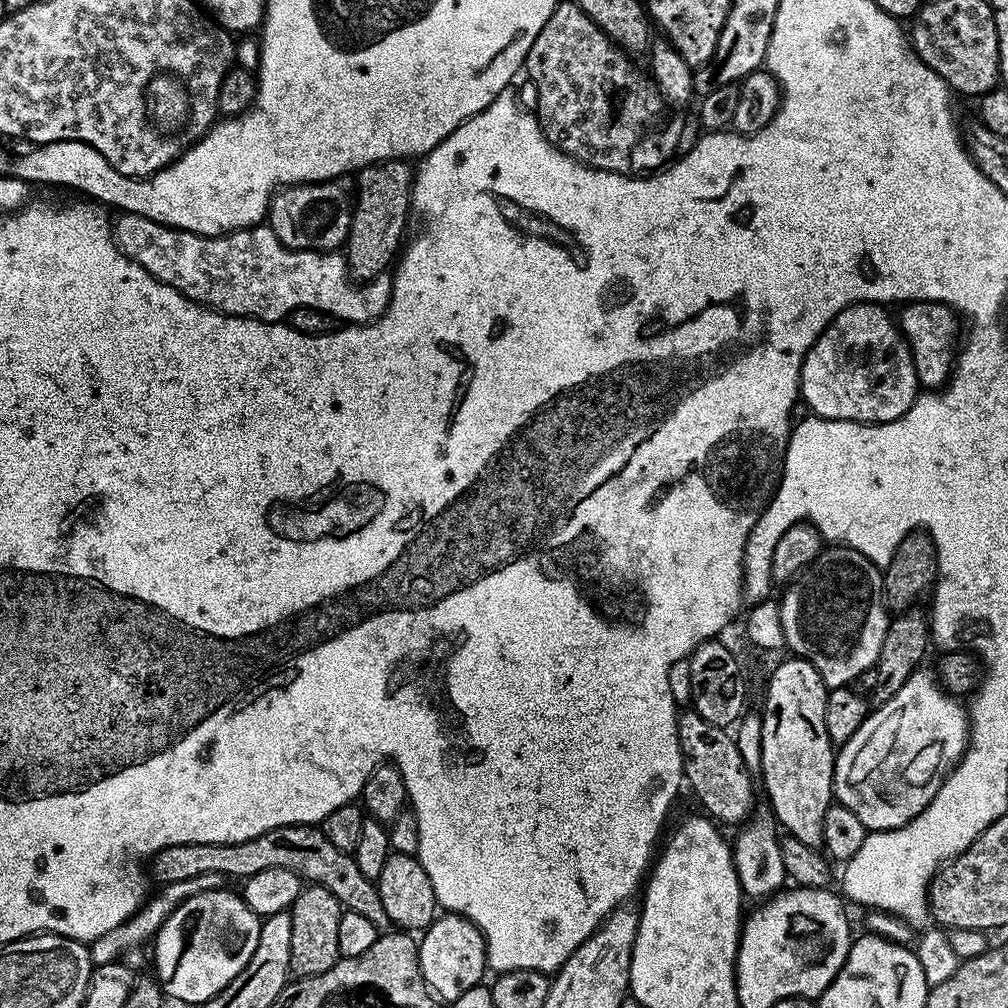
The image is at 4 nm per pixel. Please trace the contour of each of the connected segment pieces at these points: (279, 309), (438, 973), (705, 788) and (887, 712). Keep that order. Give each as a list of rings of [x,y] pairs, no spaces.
[[[121,211],[117,216],[120,217],[114,220],[114,239],[121,252],[138,262],[138,266],[142,266],[155,280],[178,290],[187,300],[211,308],[213,312],[222,312],[225,316],[245,316],[275,324],[291,317],[294,310],[313,308],[328,313],[337,321],[359,326],[378,319],[387,310],[392,297],[391,275],[357,282],[348,275],[348,261],[339,251],[310,252],[287,248],[278,242],[274,230],[267,226],[243,228],[224,236],[199,236],[181,228],[171,228],[168,224],[159,224],[133,212]]]
[[[437,915],[436,921],[425,928],[419,937],[418,951],[422,978],[441,1001],[451,1002],[462,998],[466,990],[485,979],[484,972],[488,968],[486,942],[478,926],[471,924],[465,916]]]
[[[695,710],[681,711],[677,715],[678,742],[684,755],[684,779],[687,787],[692,787],[693,794],[705,808],[701,809],[713,821],[721,825],[740,826],[751,815],[758,800],[755,790],[752,789],[754,777],[747,772],[742,762],[733,733],[727,727],[719,723],[711,724],[708,720],[711,719],[707,715]]]
[[[917,670],[906,679],[905,685],[884,705],[869,711],[867,718],[854,730],[854,738],[839,745],[832,775],[832,791],[842,806],[854,810],[865,826],[873,832],[885,832],[909,824],[938,794],[944,782],[946,769],[960,762],[968,746],[970,721],[965,705],[955,696],[949,696],[931,671]]]

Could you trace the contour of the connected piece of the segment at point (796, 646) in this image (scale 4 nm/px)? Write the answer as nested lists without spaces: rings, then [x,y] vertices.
[[[828,546],[783,592],[784,597],[779,597],[778,603],[787,651],[792,651],[789,653],[793,657],[810,661],[818,670],[825,688],[849,687],[863,672],[871,673],[875,669],[886,638],[890,609],[884,598],[884,573],[874,562],[853,548]]]

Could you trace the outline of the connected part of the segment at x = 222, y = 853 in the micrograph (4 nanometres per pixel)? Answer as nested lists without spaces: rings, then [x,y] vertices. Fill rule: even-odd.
[[[314,824],[278,826],[274,830],[266,830],[266,834],[258,834],[258,838],[250,838],[246,842],[234,842],[233,844],[169,844],[150,860],[151,875],[154,880],[154,875],[156,875],[157,885],[160,886],[174,882],[186,882],[190,878],[199,876],[213,878],[212,876],[224,875],[247,878],[259,874],[262,870],[278,870],[279,868],[285,868],[298,874],[301,881],[311,882],[330,890],[330,894],[334,894],[334,898],[338,898],[338,902],[347,911],[364,915],[369,922],[374,922],[377,930],[389,927],[386,910],[382,910],[382,898],[378,894],[375,883],[370,878],[366,878],[366,874],[362,874],[362,870],[358,870],[355,855],[338,850],[338,846],[334,846],[334,842],[330,842],[330,838],[326,838],[323,827]]]

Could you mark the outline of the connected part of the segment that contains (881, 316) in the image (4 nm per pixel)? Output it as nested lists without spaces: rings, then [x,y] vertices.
[[[851,304],[826,326],[800,367],[799,399],[808,403],[813,417],[822,420],[853,420],[859,424],[885,424],[902,418],[918,395],[916,367],[911,347],[899,327],[888,317],[889,309],[878,304]]]

